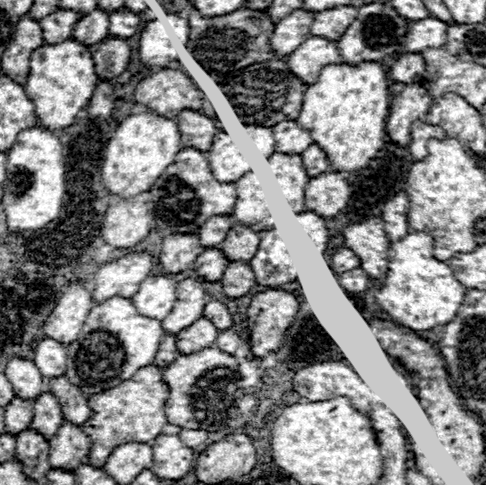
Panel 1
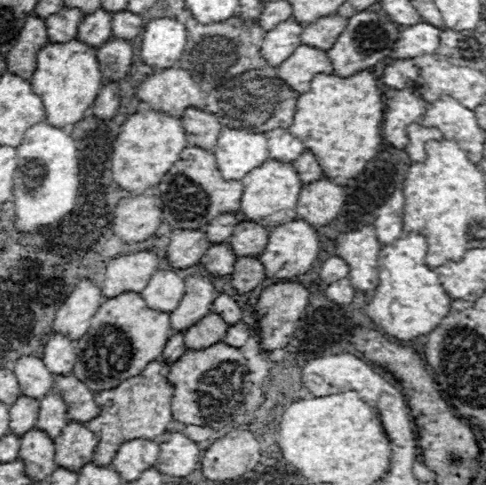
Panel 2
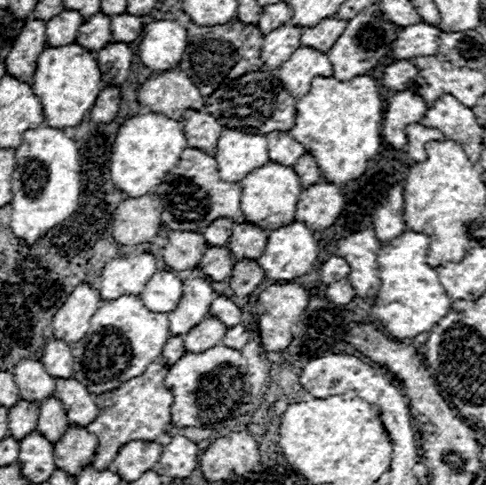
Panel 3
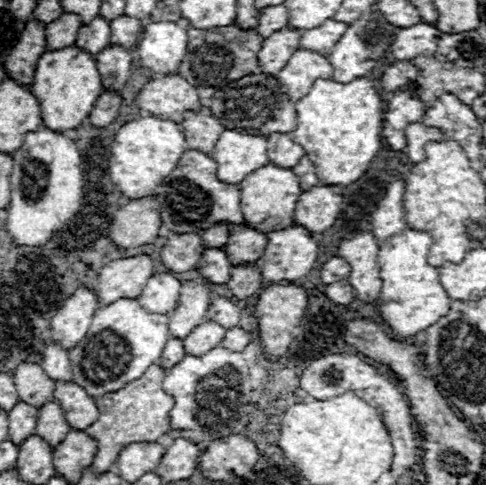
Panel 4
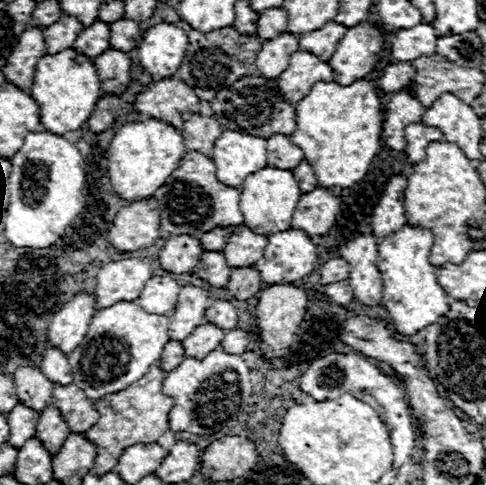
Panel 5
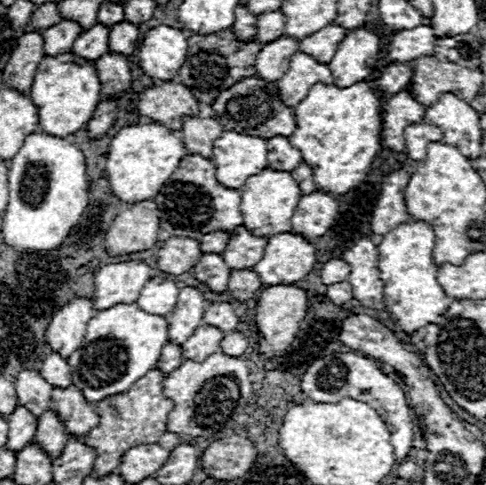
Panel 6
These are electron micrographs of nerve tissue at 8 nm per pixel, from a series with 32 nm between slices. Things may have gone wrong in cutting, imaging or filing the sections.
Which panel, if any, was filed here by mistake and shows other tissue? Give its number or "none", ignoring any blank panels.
none

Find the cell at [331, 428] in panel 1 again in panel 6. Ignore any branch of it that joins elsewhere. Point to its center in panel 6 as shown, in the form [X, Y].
[347, 445]

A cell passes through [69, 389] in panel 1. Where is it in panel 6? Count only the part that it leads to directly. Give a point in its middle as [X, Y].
[79, 417]

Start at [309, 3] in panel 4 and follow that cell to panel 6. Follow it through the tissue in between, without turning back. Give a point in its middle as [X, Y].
[312, 5]

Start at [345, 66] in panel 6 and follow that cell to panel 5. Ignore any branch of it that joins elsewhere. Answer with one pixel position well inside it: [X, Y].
[352, 62]

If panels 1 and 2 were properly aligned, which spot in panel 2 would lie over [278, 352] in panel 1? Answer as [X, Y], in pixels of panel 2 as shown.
[289, 344]

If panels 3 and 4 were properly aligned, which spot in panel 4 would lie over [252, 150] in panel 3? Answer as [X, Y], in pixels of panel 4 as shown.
[252, 150]

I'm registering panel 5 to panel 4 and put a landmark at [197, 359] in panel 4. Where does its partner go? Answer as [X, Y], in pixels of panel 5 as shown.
[197, 359]

